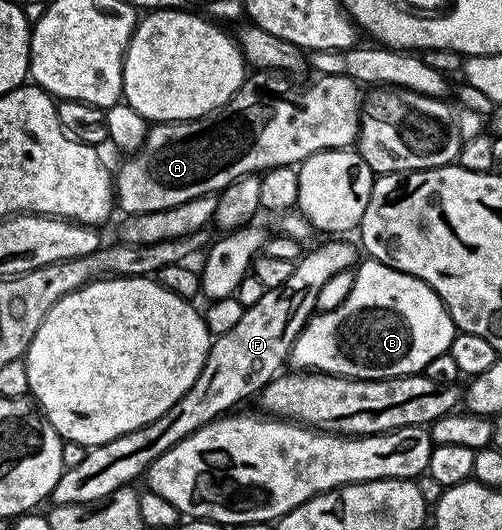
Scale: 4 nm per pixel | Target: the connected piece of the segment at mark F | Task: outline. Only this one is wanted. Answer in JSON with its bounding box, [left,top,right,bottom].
[51,240,358,505]

